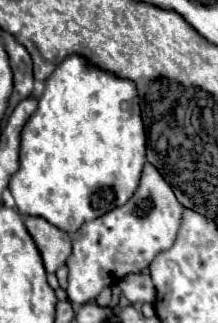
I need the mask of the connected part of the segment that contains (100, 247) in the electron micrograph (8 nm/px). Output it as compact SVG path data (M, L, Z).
M145 163L141 183L135 195L125 205L115 207L107 215L83 223L71 235L73 251L67 259L69 301L71 303L95 301L105 287L115 285L123 275L139 273L141 269L149 267L151 259L155 259L159 251L165 251L167 247L171 247L171 243L175 243L181 213L183 205L177 201L169 183L151 163Z

